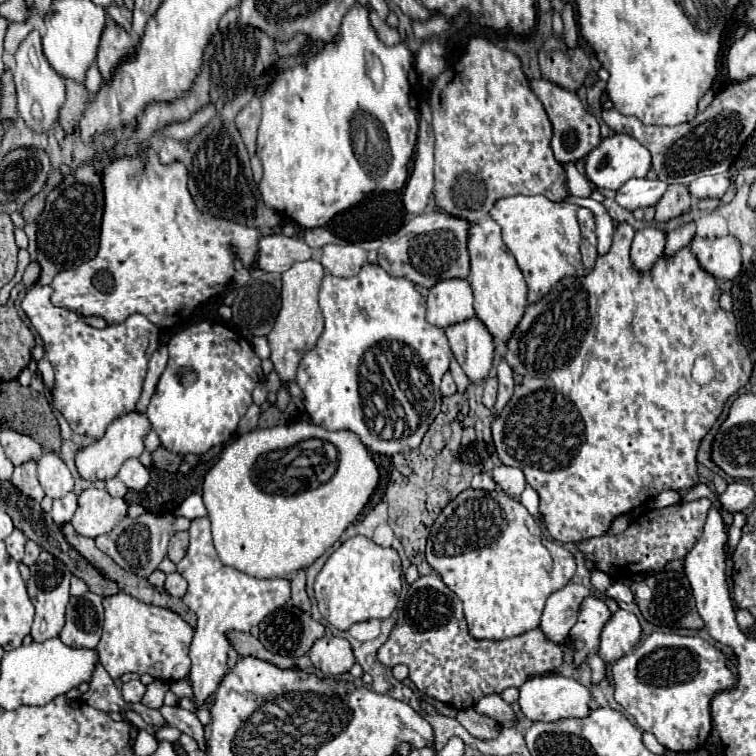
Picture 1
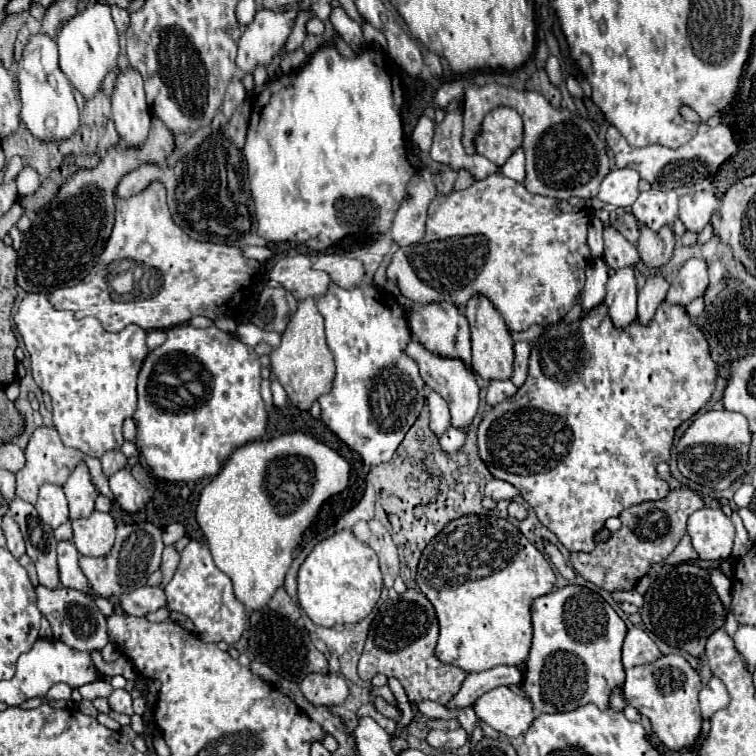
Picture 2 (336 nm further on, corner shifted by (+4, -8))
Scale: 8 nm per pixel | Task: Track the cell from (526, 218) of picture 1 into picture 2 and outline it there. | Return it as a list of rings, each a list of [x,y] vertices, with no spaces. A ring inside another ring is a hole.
[[[491,174],[487,176],[485,180],[477,180],[473,186],[461,190],[461,192],[451,192],[447,196],[437,196],[431,206],[429,206],[429,218],[427,218],[427,234],[423,240],[429,240],[425,244],[413,244],[413,246],[405,246],[405,248],[399,248],[395,254],[393,254],[393,260],[387,268],[387,278],[393,280],[401,294],[413,302],[419,302],[419,304],[431,304],[431,302],[451,302],[455,304],[457,308],[463,308],[467,304],[467,300],[475,294],[483,294],[491,300],[491,304],[499,310],[499,314],[503,316],[505,320],[505,326],[511,330],[511,332],[525,332],[527,328],[535,326],[535,324],[541,324],[541,326],[547,326],[547,324],[557,324],[577,302],[577,298],[581,296],[583,292],[583,286],[585,286],[585,270],[591,262],[591,252],[589,252],[589,244],[587,244],[587,228],[589,228],[589,212],[587,210],[581,210],[581,208],[575,208],[571,206],[567,200],[559,200],[557,198],[545,198],[545,196],[535,196],[535,194],[529,194],[527,188],[503,174]]]

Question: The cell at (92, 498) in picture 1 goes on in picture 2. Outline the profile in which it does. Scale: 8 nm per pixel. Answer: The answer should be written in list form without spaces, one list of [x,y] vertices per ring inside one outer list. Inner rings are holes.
[[[99,510],[73,522],[73,544],[79,554],[105,556],[115,542],[115,520]]]

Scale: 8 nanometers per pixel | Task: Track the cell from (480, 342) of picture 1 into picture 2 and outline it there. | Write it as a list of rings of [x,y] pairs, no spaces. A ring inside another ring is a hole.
[[[415,338],[411,340],[411,344],[407,344],[407,356],[411,356],[417,362],[419,374],[423,376],[425,386],[435,390],[439,396],[443,396],[447,400],[449,412],[451,412],[451,426],[453,428],[463,428],[463,432],[467,432],[467,428],[473,422],[479,408],[479,386],[475,382],[473,370],[469,370],[457,358],[441,358],[437,354],[431,354]]]

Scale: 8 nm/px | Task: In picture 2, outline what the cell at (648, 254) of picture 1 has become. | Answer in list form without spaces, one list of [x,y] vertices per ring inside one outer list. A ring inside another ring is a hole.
[[[621,268],[609,276],[603,302],[615,328],[627,328],[637,318],[637,278],[631,268]]]

